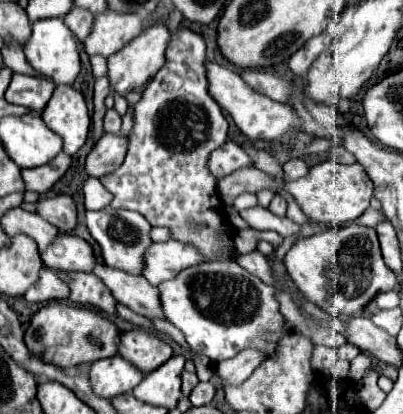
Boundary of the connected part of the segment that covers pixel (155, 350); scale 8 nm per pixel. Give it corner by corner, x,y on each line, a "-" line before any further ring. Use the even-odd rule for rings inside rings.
131,330
121,334
119,356
127,358
143,374
149,374
157,370
163,362
167,362
167,358
173,356
173,350
153,332

